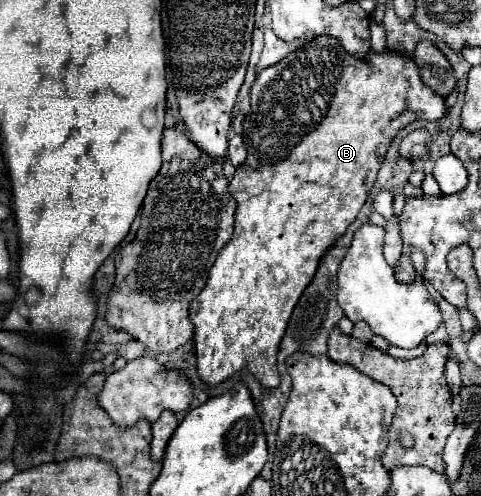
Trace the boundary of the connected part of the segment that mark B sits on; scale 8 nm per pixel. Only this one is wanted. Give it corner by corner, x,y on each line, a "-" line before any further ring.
315,37
257,75
251,87
251,109
243,121
247,159
235,169
229,183
229,193
237,201
235,231
217,255
205,289
189,307
195,327
197,373
207,387
217,387
241,371
251,373
263,389
279,387
275,361
291,311
315,275
325,249
355,221
363,207
373,185
367,175
381,167
385,151
401,127
413,119
433,121
445,115
445,97
423,85
411,59
391,51
371,51
365,61
355,59
333,37

